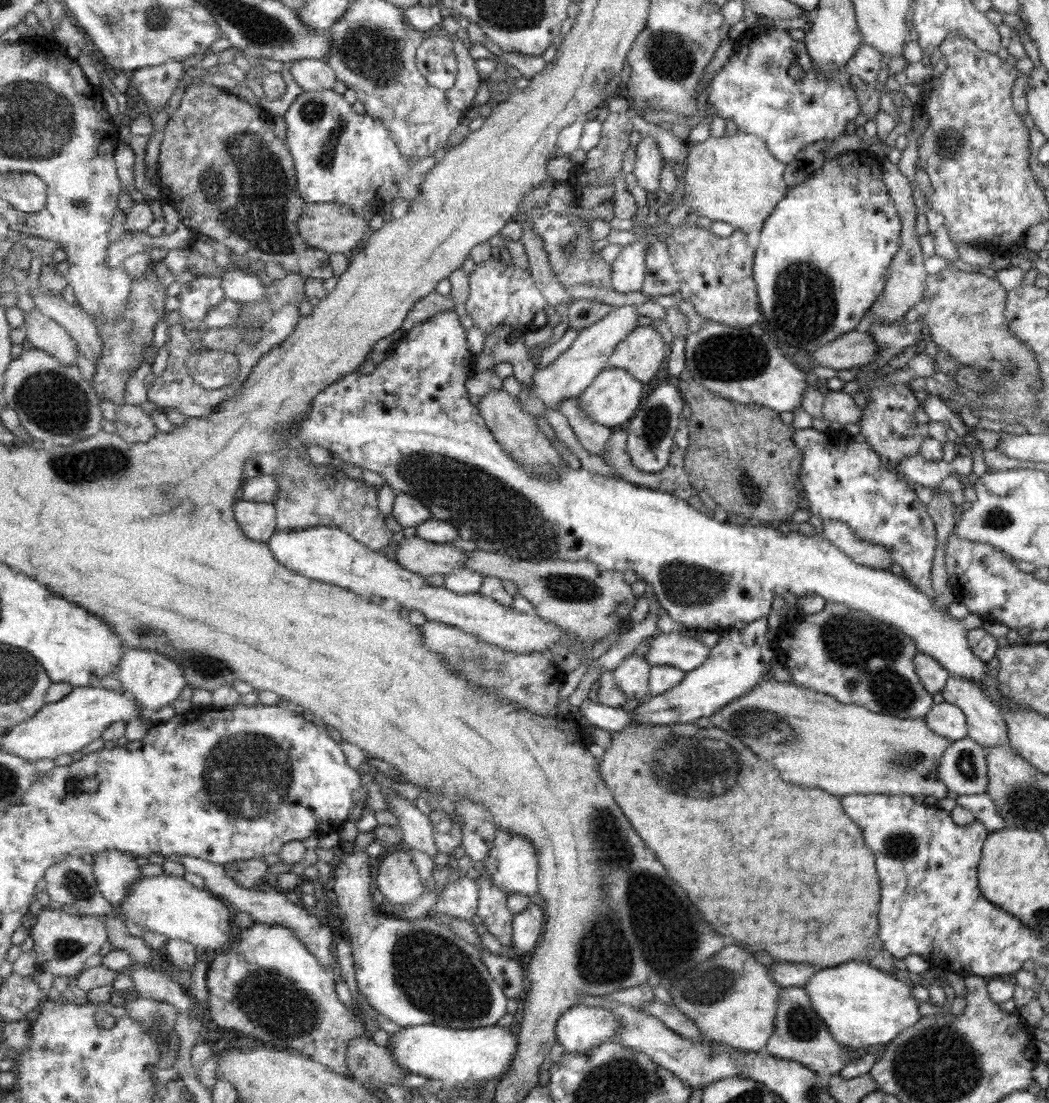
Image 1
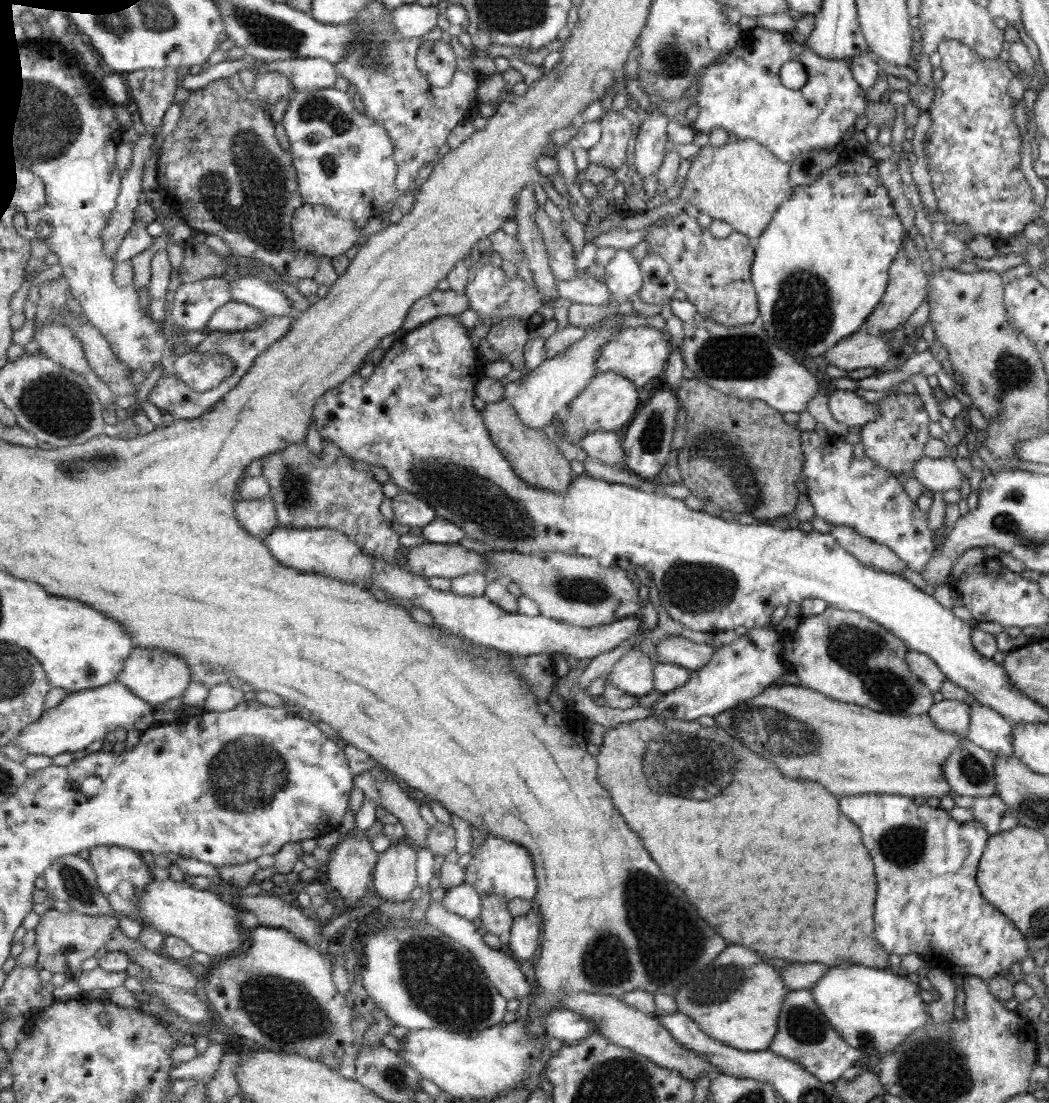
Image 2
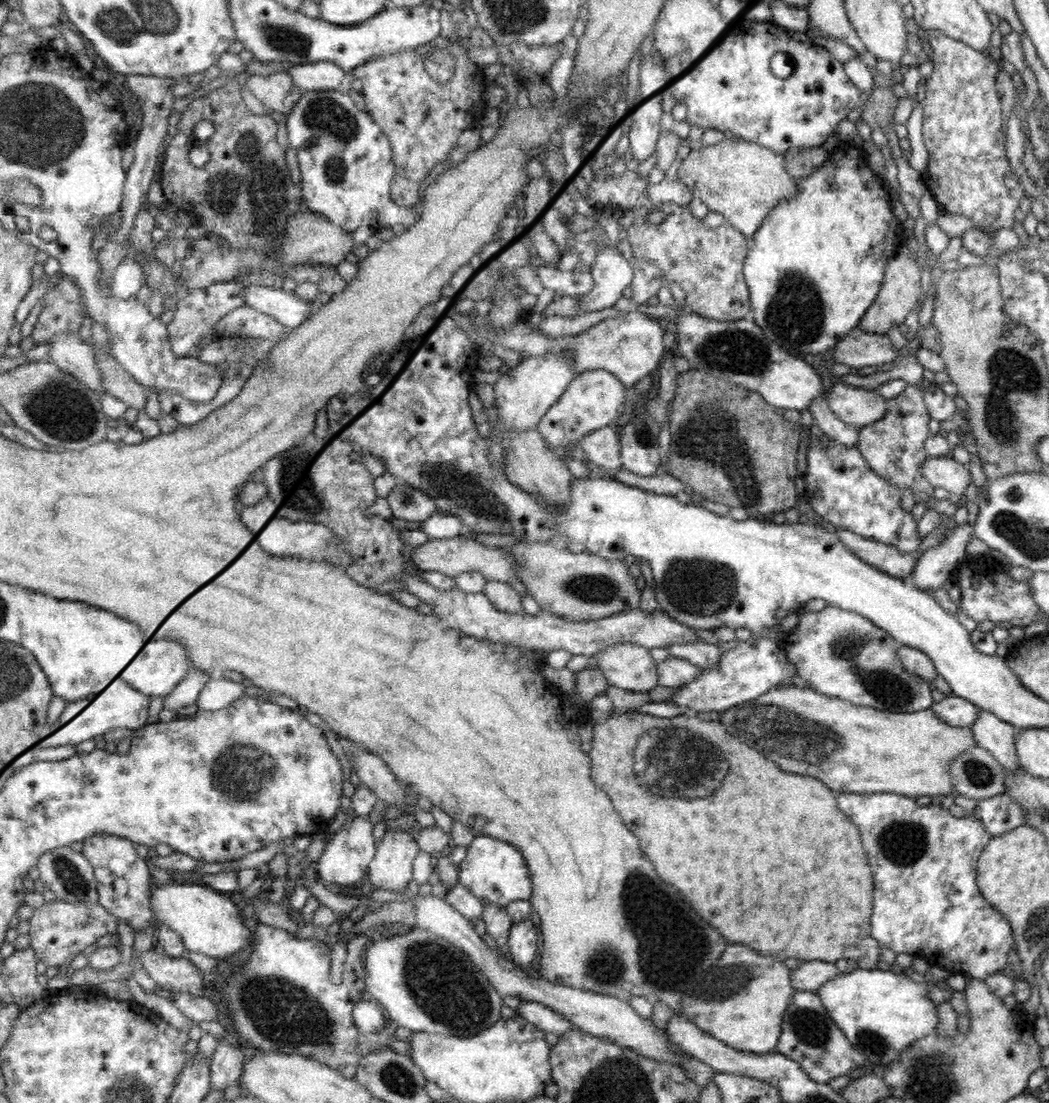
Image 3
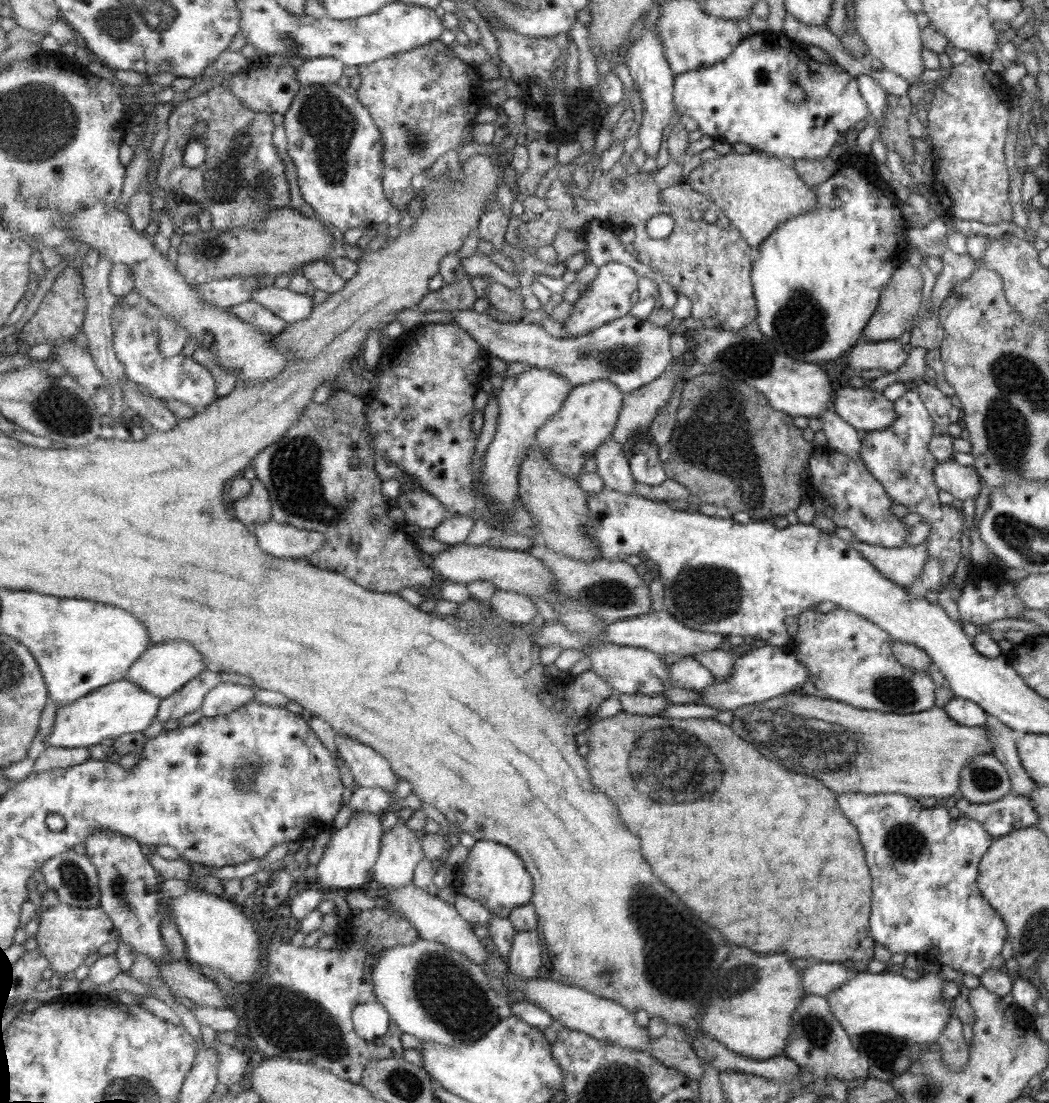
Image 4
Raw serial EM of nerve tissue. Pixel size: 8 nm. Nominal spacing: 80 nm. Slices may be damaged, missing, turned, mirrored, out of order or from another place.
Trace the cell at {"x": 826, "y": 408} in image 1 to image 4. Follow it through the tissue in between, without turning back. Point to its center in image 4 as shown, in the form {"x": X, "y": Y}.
{"x": 863, "y": 409}

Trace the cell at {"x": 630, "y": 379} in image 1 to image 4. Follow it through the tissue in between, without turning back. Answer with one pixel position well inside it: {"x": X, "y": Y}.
{"x": 592, "y": 414}

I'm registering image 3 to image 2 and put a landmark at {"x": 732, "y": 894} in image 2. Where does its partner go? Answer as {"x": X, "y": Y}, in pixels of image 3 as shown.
{"x": 731, "y": 893}

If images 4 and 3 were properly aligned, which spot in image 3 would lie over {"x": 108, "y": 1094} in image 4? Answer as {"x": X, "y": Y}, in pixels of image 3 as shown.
{"x": 104, "y": 1090}

